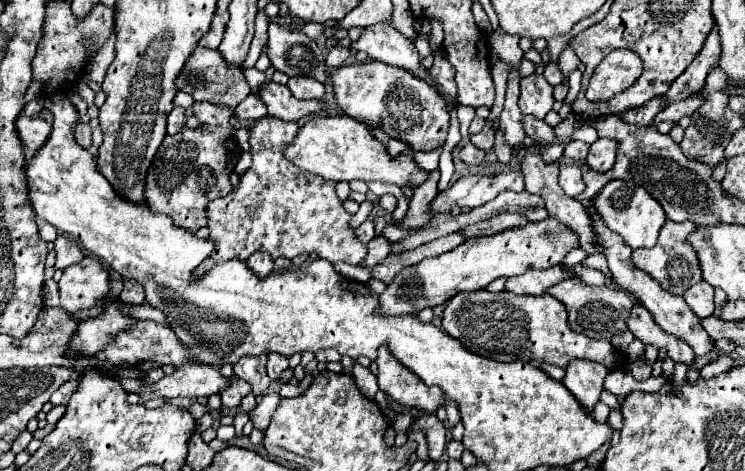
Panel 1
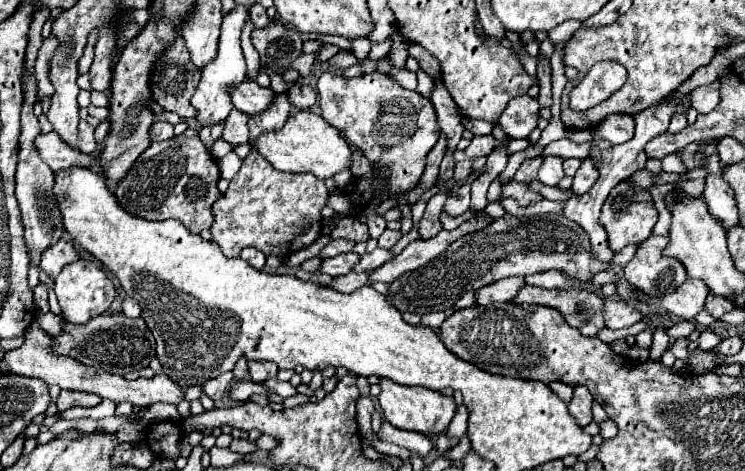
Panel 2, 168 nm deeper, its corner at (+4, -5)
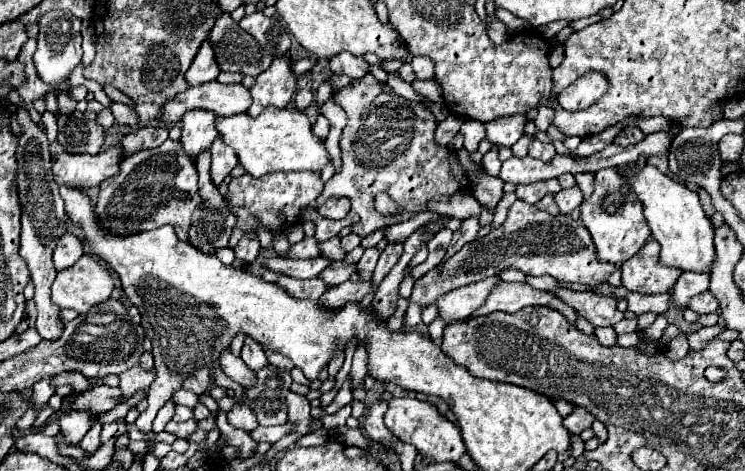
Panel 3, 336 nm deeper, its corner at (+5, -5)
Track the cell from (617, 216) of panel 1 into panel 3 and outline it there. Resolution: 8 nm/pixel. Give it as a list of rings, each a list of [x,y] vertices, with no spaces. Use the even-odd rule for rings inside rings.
[[[600,169],[596,173],[594,193],[592,193],[592,197],[584,199],[580,215],[582,215],[586,229],[592,235],[598,259],[610,261],[614,265],[624,263],[628,257],[632,257],[636,251],[640,251],[640,247],[646,243],[648,235],[652,233],[648,227],[648,221],[642,213],[642,201],[630,189],[630,183],[626,179],[622,179],[622,175],[616,169]]]

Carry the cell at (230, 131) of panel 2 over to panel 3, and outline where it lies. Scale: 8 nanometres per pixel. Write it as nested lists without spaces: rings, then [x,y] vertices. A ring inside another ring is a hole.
[[[220,137],[212,143],[210,153],[212,153],[212,169],[210,169],[210,175],[212,175],[212,181],[216,185],[220,185],[222,179],[238,165],[238,155]]]

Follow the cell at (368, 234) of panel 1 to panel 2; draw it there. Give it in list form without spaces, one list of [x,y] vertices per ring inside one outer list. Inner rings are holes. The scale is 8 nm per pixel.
[[[331,239],[321,251],[319,251],[319,259],[327,259],[327,257],[335,257],[341,253],[349,253],[353,249],[353,241],[345,241],[345,239]]]

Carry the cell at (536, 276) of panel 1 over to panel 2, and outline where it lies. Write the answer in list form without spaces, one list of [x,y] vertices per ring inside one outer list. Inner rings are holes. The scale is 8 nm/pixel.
[[[517,277],[501,279],[497,283],[491,283],[491,285],[477,289],[475,291],[475,303],[489,305],[489,301],[511,301],[523,285],[525,285],[525,281],[517,279]]]

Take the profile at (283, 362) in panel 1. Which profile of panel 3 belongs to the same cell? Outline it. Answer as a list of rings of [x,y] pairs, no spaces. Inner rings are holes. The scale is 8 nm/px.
[[[252,339],[244,341],[242,347],[242,361],[252,369],[252,371],[260,371],[268,365],[268,357],[262,351],[262,347],[258,343],[252,343]]]

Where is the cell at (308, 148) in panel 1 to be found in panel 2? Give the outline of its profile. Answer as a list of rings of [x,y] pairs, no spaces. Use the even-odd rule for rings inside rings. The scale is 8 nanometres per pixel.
[[[311,111],[291,113],[285,121],[285,127],[279,131],[261,133],[253,141],[253,149],[269,161],[269,165],[277,171],[287,173],[313,173],[317,179],[329,179],[335,173],[349,167],[351,149],[339,137],[339,129],[329,125],[321,115]]]

